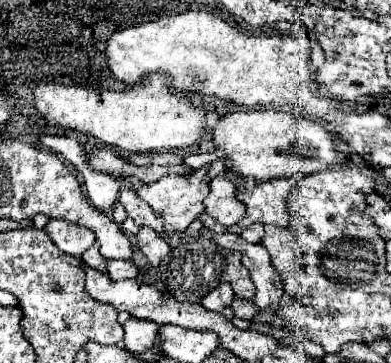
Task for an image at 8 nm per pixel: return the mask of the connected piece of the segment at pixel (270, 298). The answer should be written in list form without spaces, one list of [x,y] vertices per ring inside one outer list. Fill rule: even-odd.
[[[210,232],[210,236],[214,238],[216,244],[222,244],[224,248],[240,250],[242,262],[250,270],[250,278],[256,288],[254,304],[262,312],[274,314],[278,310],[278,302],[284,292],[284,284],[282,284],[282,278],[278,276],[276,268],[272,266],[272,260],[270,260],[270,254],[266,252],[266,248],[262,244],[248,244],[234,232],[226,232],[226,234]]]

